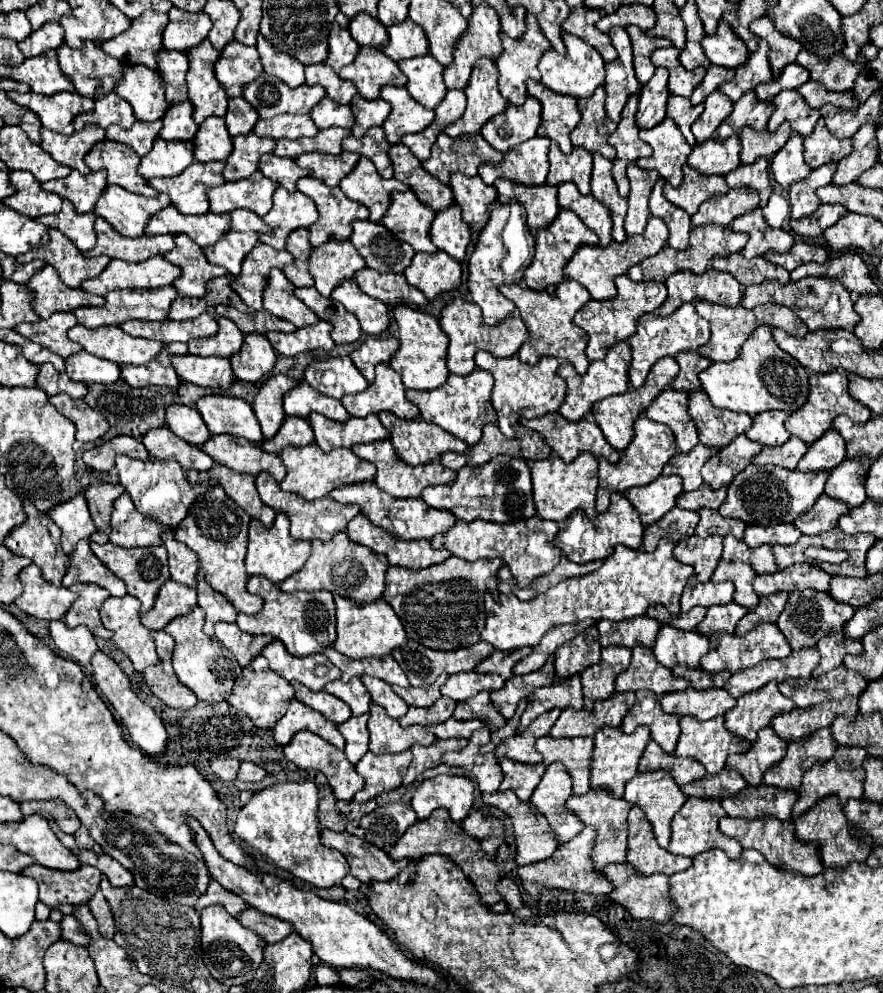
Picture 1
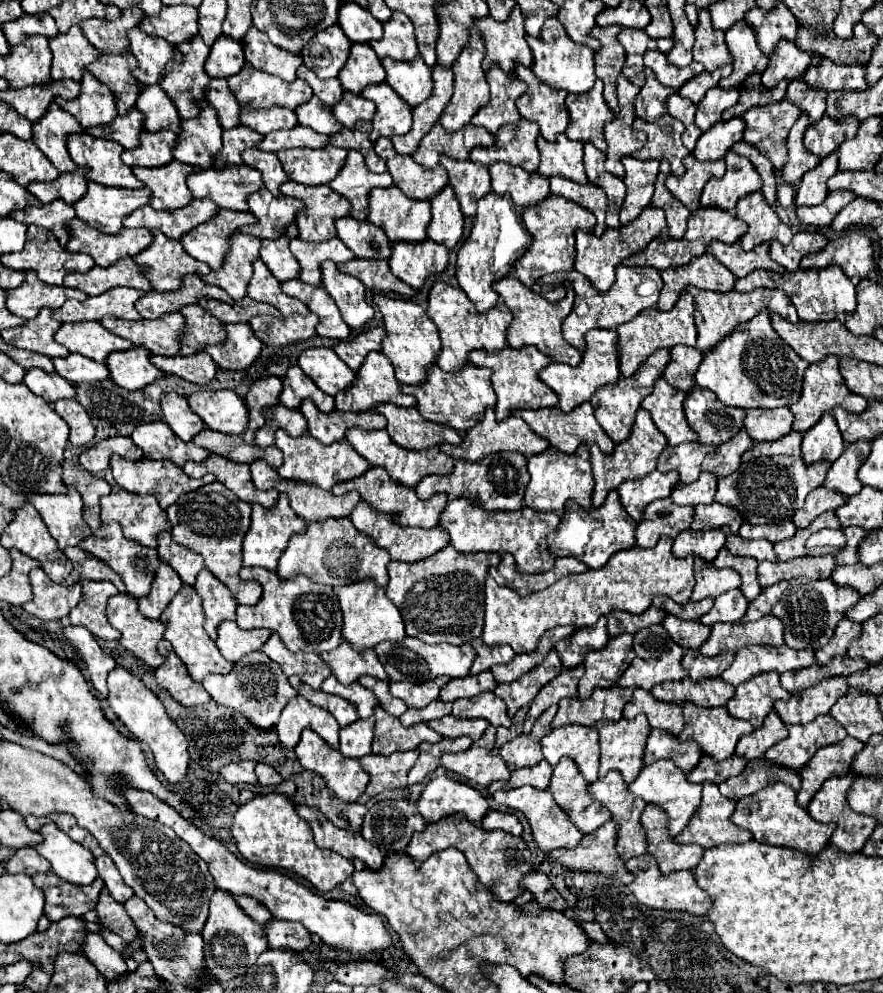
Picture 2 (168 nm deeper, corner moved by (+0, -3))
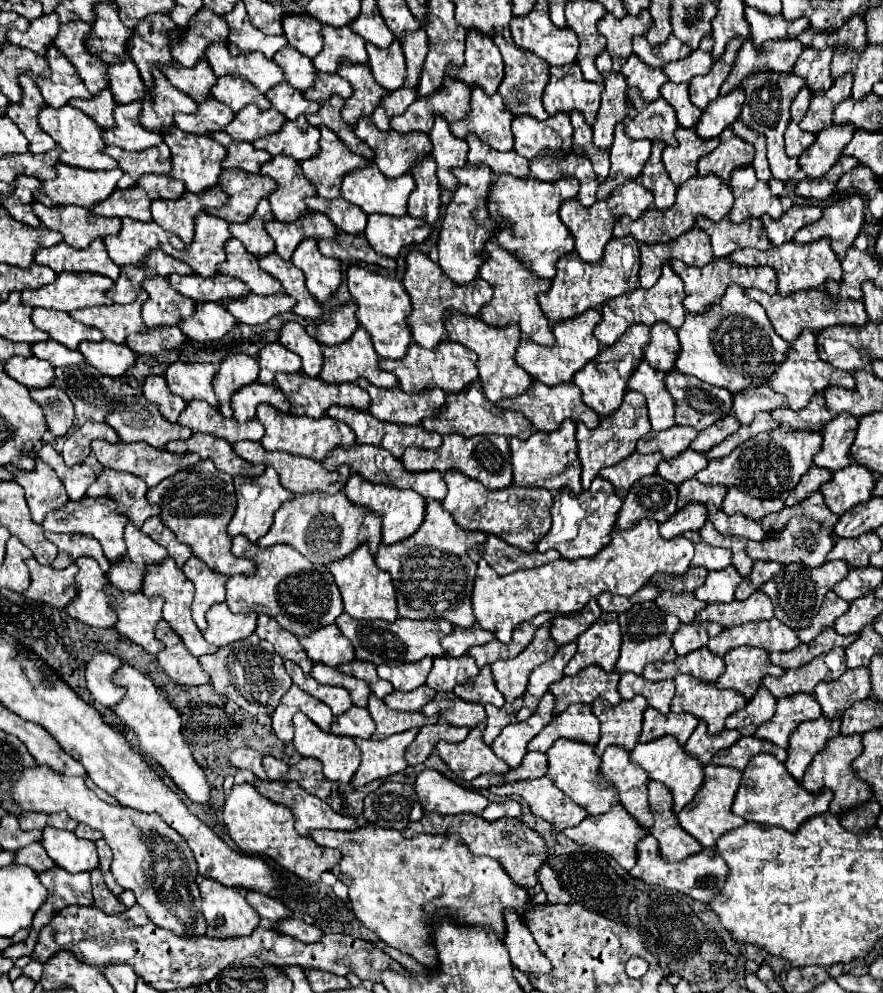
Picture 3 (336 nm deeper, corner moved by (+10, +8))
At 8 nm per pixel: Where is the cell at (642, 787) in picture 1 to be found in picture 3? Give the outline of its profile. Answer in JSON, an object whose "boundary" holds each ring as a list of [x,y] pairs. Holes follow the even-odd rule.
{"boundary":[[[665,736],[661,740],[655,742],[647,742],[647,744],[637,744],[637,748],[631,752],[631,760],[637,762],[637,766],[641,766],[649,780],[657,780],[661,784],[665,784],[671,794],[673,794],[673,812],[677,814],[685,804],[689,804],[695,796],[695,792],[701,788],[703,782],[703,766],[685,754],[683,746],[673,738],[673,736]]]}

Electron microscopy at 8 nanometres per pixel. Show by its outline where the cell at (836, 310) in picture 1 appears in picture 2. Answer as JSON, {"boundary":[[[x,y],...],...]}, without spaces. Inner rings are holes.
{"boundary":[[[829,265],[823,269],[797,269],[775,273],[767,269],[751,271],[751,275],[741,277],[735,281],[737,291],[753,291],[755,287],[769,287],[769,289],[783,289],[791,297],[791,303],[797,309],[799,319],[803,321],[819,321],[819,319],[843,319],[845,313],[855,311],[857,305],[857,291],[851,279],[843,273],[839,265]]]}

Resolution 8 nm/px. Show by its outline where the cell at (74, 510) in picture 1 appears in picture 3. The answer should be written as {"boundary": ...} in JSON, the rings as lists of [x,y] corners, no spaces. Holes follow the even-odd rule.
{"boundary":[[[35,458],[35,470],[23,472],[17,468],[11,468],[17,484],[25,488],[25,498],[31,510],[31,518],[37,524],[45,522],[45,516],[49,512],[55,512],[61,508],[61,504],[67,504],[67,492],[57,474],[39,458]]]}

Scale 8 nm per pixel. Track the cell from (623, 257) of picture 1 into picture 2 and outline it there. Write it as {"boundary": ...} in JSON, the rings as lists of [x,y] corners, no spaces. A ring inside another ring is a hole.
{"boundary":[[[649,205],[649,207],[645,207],[641,211],[641,215],[637,219],[621,225],[619,229],[605,229],[605,233],[601,237],[579,229],[579,231],[575,231],[575,239],[577,239],[575,269],[579,273],[583,273],[597,291],[607,291],[613,285],[613,281],[615,281],[615,267],[619,263],[623,263],[627,259],[627,255],[633,255],[635,251],[641,251],[665,227],[667,227],[667,223],[665,223],[665,211]]]}

